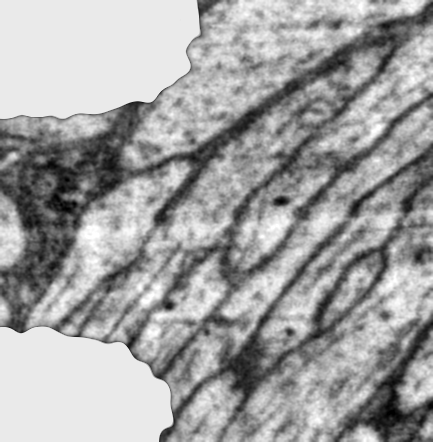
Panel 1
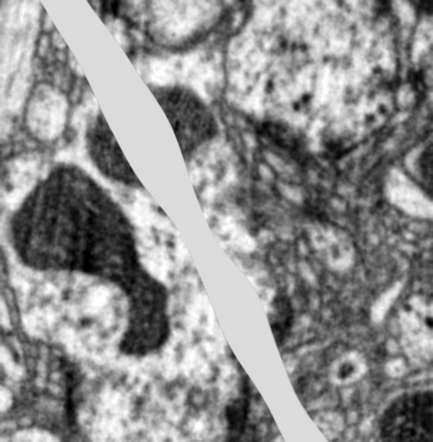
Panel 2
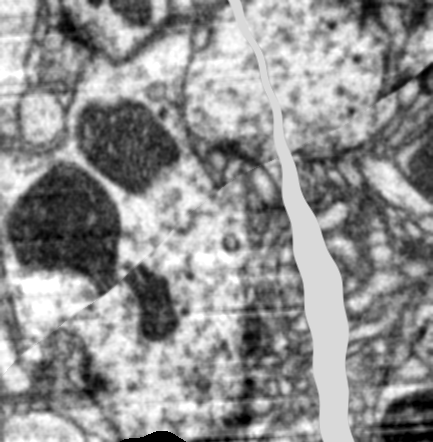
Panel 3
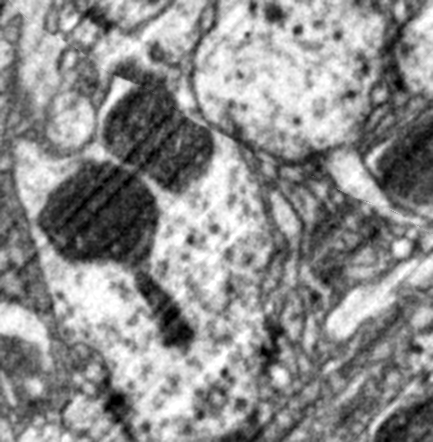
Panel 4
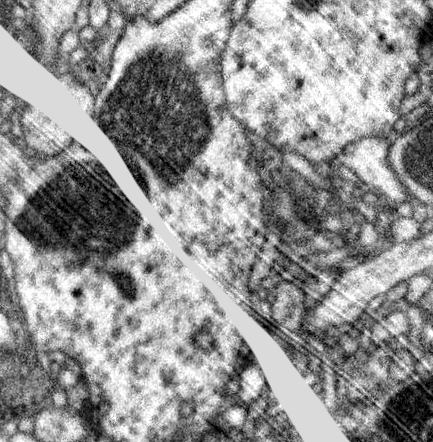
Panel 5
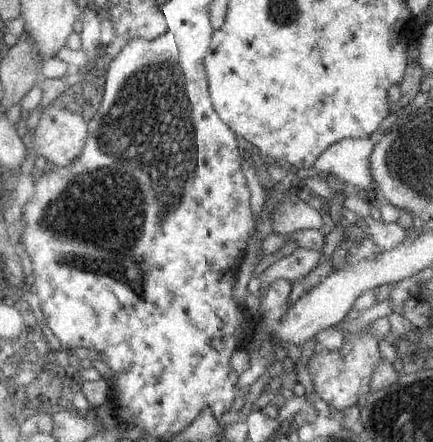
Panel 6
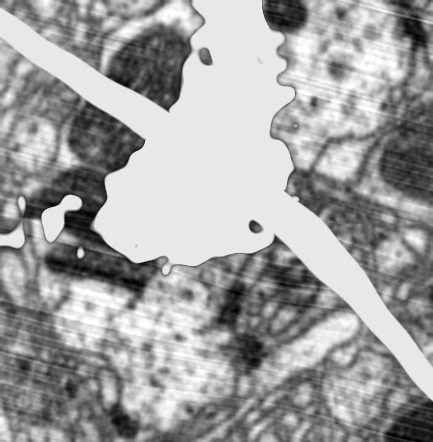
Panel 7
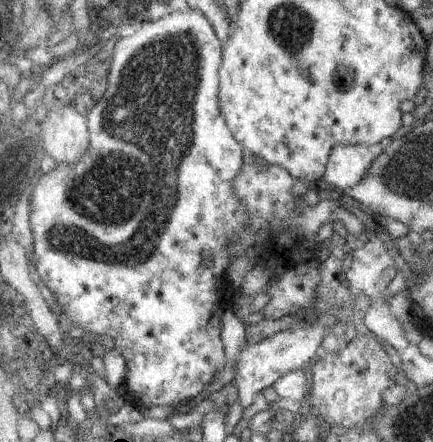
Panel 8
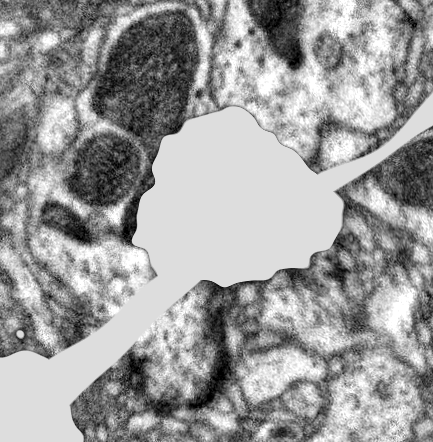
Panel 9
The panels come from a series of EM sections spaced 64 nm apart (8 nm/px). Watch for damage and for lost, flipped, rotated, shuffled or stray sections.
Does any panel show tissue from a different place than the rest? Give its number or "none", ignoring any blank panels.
1

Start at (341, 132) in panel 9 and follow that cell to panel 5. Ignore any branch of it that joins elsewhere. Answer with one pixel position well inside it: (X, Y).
(369, 157)

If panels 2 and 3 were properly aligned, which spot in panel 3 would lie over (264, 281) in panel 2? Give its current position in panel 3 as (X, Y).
(233, 293)

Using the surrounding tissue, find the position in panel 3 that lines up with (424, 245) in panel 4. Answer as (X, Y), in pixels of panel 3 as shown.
(432, 227)

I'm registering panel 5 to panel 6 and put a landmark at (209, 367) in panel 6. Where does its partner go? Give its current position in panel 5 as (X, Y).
(192, 368)

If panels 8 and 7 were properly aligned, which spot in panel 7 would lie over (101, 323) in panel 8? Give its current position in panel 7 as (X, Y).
(100, 341)

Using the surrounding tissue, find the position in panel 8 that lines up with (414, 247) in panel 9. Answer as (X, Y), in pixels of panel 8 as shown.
(397, 225)

